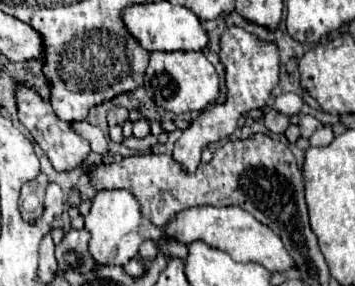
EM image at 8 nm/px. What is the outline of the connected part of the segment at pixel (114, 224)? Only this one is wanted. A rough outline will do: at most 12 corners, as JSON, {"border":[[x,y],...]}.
{"border":[[125,189],[99,191],[85,217],[97,265],[125,265],[143,239],[167,257],[189,249],[163,239]]}

